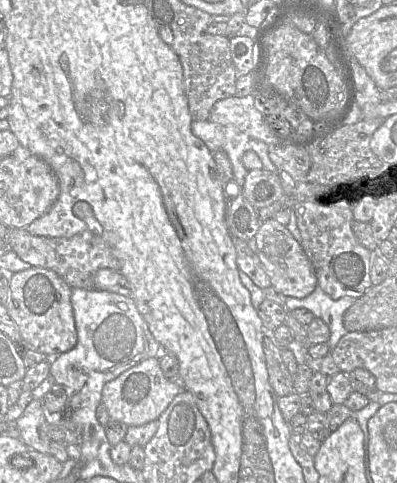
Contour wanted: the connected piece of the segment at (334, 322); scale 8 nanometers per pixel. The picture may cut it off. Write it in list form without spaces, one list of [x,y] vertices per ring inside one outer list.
[[[318,285],[309,296],[303,299],[287,297],[285,309],[293,311],[297,308],[305,308],[311,311],[315,317],[322,319],[330,329],[327,344],[332,350],[340,338],[348,333],[343,324],[343,315],[355,301],[356,299],[349,296],[333,300]]]

